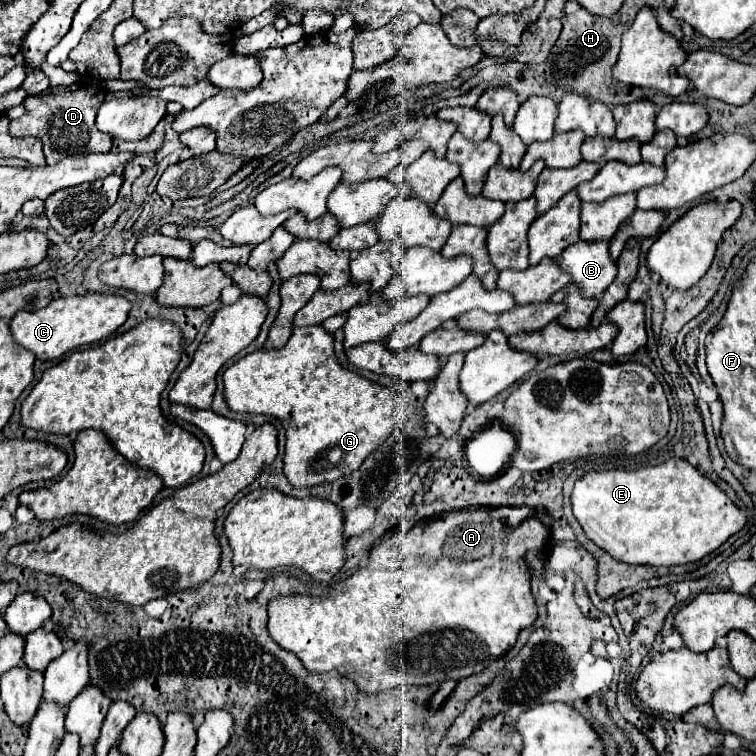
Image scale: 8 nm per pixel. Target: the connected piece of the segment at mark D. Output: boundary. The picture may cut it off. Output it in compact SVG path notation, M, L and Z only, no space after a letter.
M58 87L58 89L48 89L42 95L28 97L24 99L24 107L28 109L26 115L20 119L10 121L10 133L14 137L38 137L44 143L44 155L46 163L58 163L60 159L74 157L74 155L88 155L88 153L108 153L112 145L112 137L104 135L96 129L94 119L100 103L104 101L104 91L102 89L92 89L92 87Z

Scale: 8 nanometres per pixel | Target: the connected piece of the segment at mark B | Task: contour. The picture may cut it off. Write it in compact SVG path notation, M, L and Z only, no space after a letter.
M574 243L564 249L558 267L570 275L582 297L598 299L616 277L616 263L608 255L608 243Z

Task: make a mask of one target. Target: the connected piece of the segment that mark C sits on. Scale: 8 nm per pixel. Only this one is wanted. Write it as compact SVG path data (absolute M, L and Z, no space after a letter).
M92 293L66 299L54 299L48 307L38 311L20 311L10 321L10 331L16 343L36 355L38 361L54 361L82 345L108 339L128 317L130 303L120 295Z

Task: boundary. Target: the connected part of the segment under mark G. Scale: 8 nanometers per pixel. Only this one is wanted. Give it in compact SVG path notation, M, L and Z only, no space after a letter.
M320 325L294 327L292 337L282 349L258 349L242 357L224 371L222 383L224 399L230 411L272 415L282 421L288 445L284 455L284 475L294 489L314 487L354 473L364 459L390 435L394 427L392 411L400 403L396 391L370 383L368 379L342 369L334 357L334 337Z

